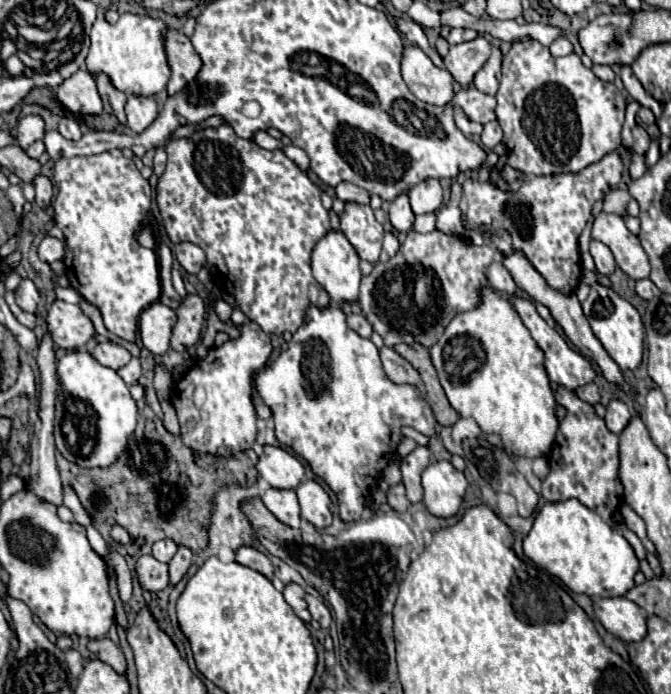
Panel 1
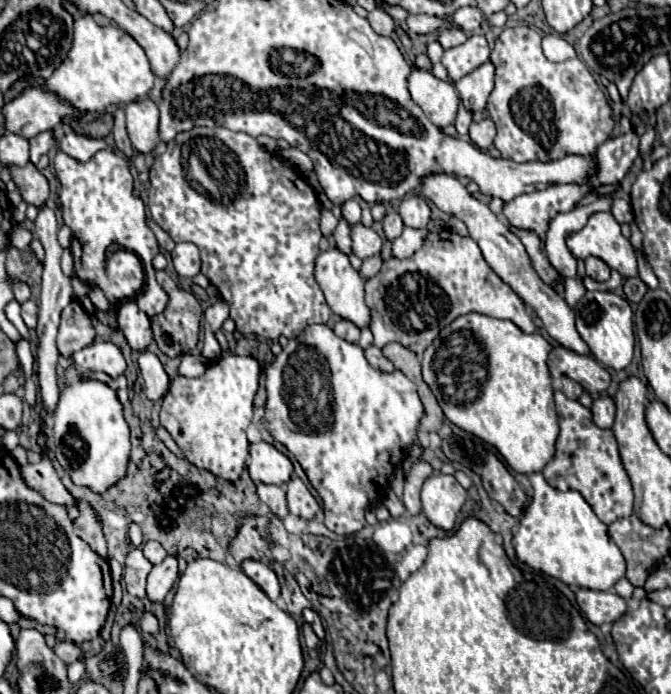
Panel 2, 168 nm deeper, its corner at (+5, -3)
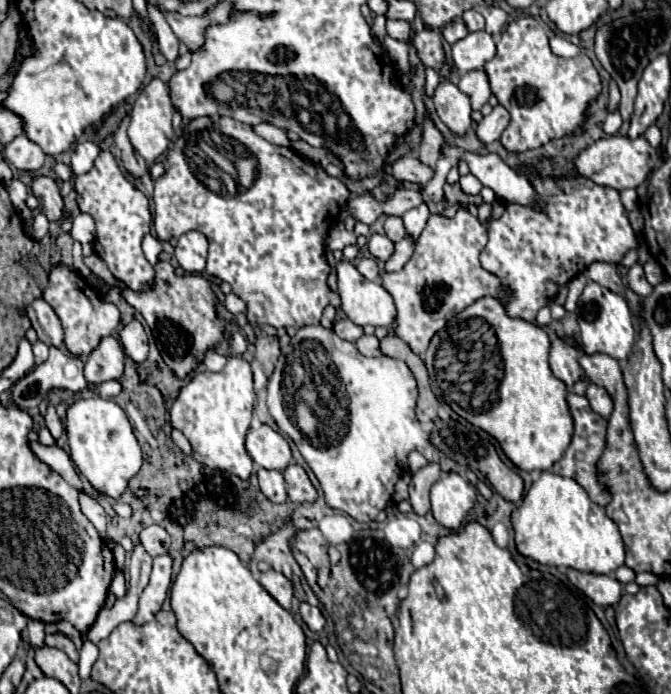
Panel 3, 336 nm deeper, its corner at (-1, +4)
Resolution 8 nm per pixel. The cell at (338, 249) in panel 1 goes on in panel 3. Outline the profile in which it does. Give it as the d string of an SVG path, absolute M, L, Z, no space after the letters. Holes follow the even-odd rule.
M336 262L338 294L342 298L342 310L358 326L388 326L394 324L394 300L382 288L380 282L366 280L354 262Z

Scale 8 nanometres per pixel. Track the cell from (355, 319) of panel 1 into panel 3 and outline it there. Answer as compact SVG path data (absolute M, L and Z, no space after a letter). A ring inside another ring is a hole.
M348 318L338 320L338 322L334 324L334 332L336 332L338 336L342 336L344 340L348 340L348 342L356 342L356 340L364 334L364 332L362 332L362 326L354 324L354 322L348 320Z

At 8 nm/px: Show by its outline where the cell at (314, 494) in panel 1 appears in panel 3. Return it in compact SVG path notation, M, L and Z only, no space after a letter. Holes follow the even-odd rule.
M290 464L286 470L284 470L284 478L286 478L286 484L288 484L288 498L294 502L294 504L304 504L304 502L316 502L318 498L318 492L316 488L312 486L306 470L298 464Z

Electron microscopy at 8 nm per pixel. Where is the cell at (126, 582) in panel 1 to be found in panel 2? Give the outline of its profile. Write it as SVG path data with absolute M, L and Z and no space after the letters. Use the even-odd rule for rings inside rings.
M42 457L42 461L36 463L36 465L26 463L26 465L22 467L22 477L24 477L24 481L26 481L32 489L36 489L44 499L48 499L48 501L52 501L52 503L68 505L68 507L74 505L74 497L72 497L72 495L68 493L68 489L62 485L62 481L60 481L60 477L56 475L50 459L48 459L48 463L46 463L44 457Z

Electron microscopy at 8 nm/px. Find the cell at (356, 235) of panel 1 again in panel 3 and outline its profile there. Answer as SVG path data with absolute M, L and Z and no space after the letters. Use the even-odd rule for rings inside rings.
M372 234L368 238L368 250L378 260L388 260L390 252L394 252L394 242L386 234Z

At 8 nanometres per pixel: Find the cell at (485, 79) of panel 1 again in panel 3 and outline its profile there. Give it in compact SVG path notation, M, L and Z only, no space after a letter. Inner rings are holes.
M472 70L466 72L460 82L458 88L470 98L472 102L472 110L480 110L492 96L490 92L490 82L488 82L488 74L484 70Z

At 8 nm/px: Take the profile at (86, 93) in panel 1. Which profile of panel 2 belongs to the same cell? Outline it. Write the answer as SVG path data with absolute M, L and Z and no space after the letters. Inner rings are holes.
M26 87L18 97L2 107L4 133L16 133L24 139L54 129L62 117L78 117L80 113L60 101L54 93Z

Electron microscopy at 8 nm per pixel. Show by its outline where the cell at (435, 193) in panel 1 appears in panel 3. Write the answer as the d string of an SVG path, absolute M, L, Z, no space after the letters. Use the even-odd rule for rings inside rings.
M422 202L420 206L416 206L416 208L408 210L408 212L402 216L404 226L406 226L406 232L408 232L410 236L418 238L418 236L420 236L420 232L426 228L428 216L430 216L430 212L428 212L428 206L426 206L424 202Z

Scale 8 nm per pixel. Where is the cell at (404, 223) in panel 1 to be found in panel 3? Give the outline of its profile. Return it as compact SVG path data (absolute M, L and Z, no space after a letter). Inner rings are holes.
M388 216L384 222L384 230L392 242L398 242L398 240L402 240L402 236L406 236L406 228L404 228L404 222L400 216Z

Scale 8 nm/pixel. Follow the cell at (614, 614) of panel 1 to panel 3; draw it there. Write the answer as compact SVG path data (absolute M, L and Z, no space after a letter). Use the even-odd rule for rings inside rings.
M568 570L568 578L578 590L582 590L600 608L618 604L620 596L622 596L622 586L614 576L584 574L578 570Z

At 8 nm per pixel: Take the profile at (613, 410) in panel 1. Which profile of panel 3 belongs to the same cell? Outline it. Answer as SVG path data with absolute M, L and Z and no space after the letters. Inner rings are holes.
M590 384L590 386L588 386L588 390L586 390L586 398L588 398L588 402L590 402L592 410L594 410L594 412L598 412L600 416L608 418L608 416L612 414L612 410L614 410L614 402L612 402L610 394L608 394L602 386Z

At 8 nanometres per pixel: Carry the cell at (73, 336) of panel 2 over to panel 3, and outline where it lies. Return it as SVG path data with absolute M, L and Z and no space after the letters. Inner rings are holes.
M56 266L50 272L50 282L42 296L52 306L56 316L60 318L64 334L66 334L64 344L66 344L68 352L74 356L80 356L80 358L88 356L98 346L100 338L114 334L116 326L120 324L118 308L114 304L98 298L98 294L88 286L88 282L80 274L68 270L64 266Z

